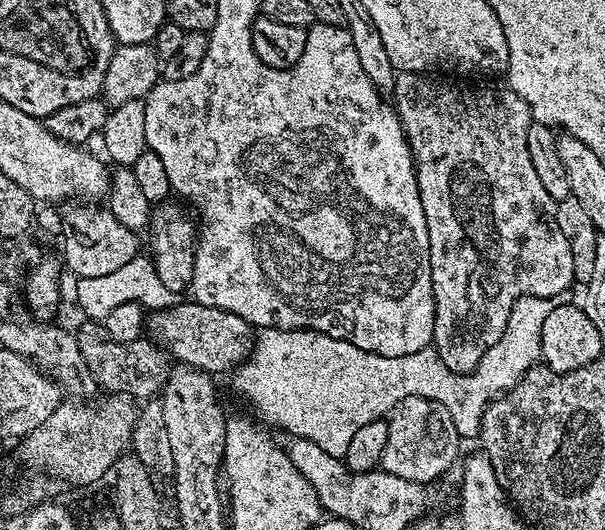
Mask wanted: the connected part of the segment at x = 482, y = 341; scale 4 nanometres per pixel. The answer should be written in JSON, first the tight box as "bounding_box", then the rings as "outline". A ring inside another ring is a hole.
{"bounding_box":[392,72,574,374],"outline":[[[402,72],[394,79],[392,105],[402,122],[402,131],[406,133],[406,142],[410,146],[410,154],[414,158],[414,175],[418,178],[420,204],[424,208],[424,220],[428,228],[428,252],[430,253],[430,275],[434,281],[434,338],[432,349],[438,353],[438,359],[453,374],[473,374],[480,364],[484,352],[500,340],[504,328],[508,324],[508,316],[512,312],[512,304],[524,296],[540,296],[557,299],[558,294],[565,292],[574,282],[572,272],[572,251],[568,249],[568,240],[564,240],[564,232],[554,219],[555,203],[548,192],[544,192],[544,184],[536,177],[536,168],[532,168],[532,156],[528,156],[528,128],[532,121],[530,109],[520,96],[516,96],[509,88],[503,90],[481,90],[478,86],[453,86],[453,81],[443,80],[438,76],[411,74]]]}

